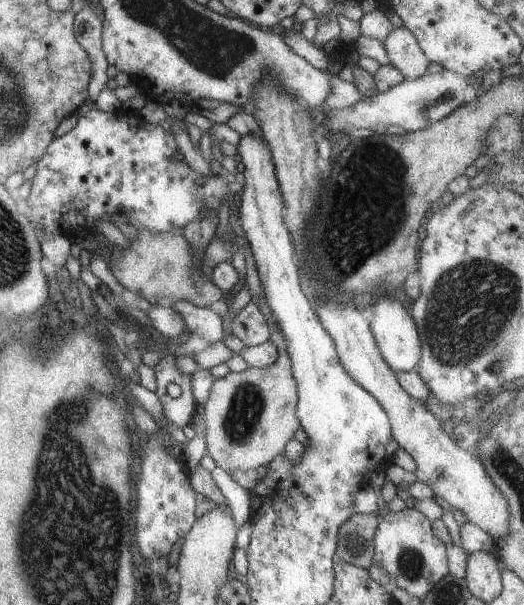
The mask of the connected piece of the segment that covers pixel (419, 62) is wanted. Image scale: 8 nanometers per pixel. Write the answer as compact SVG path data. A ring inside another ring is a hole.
M405 26L394 28L384 40L384 47L391 64L397 67L405 79L418 79L429 74L427 66L430 60L420 49L417 39Z

